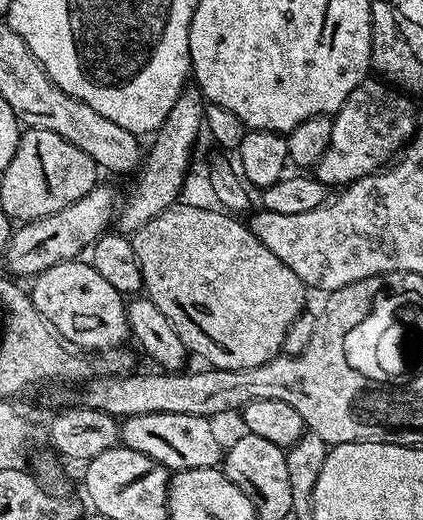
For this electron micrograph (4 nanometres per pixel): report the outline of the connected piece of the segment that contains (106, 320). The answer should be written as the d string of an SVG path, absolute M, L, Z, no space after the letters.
M86 260L62 261L41 271L30 282L29 292L33 307L37 307L56 334L76 350L92 349L99 353L102 349L115 349L123 340L128 340L124 294L118 293L102 275L97 275Z

